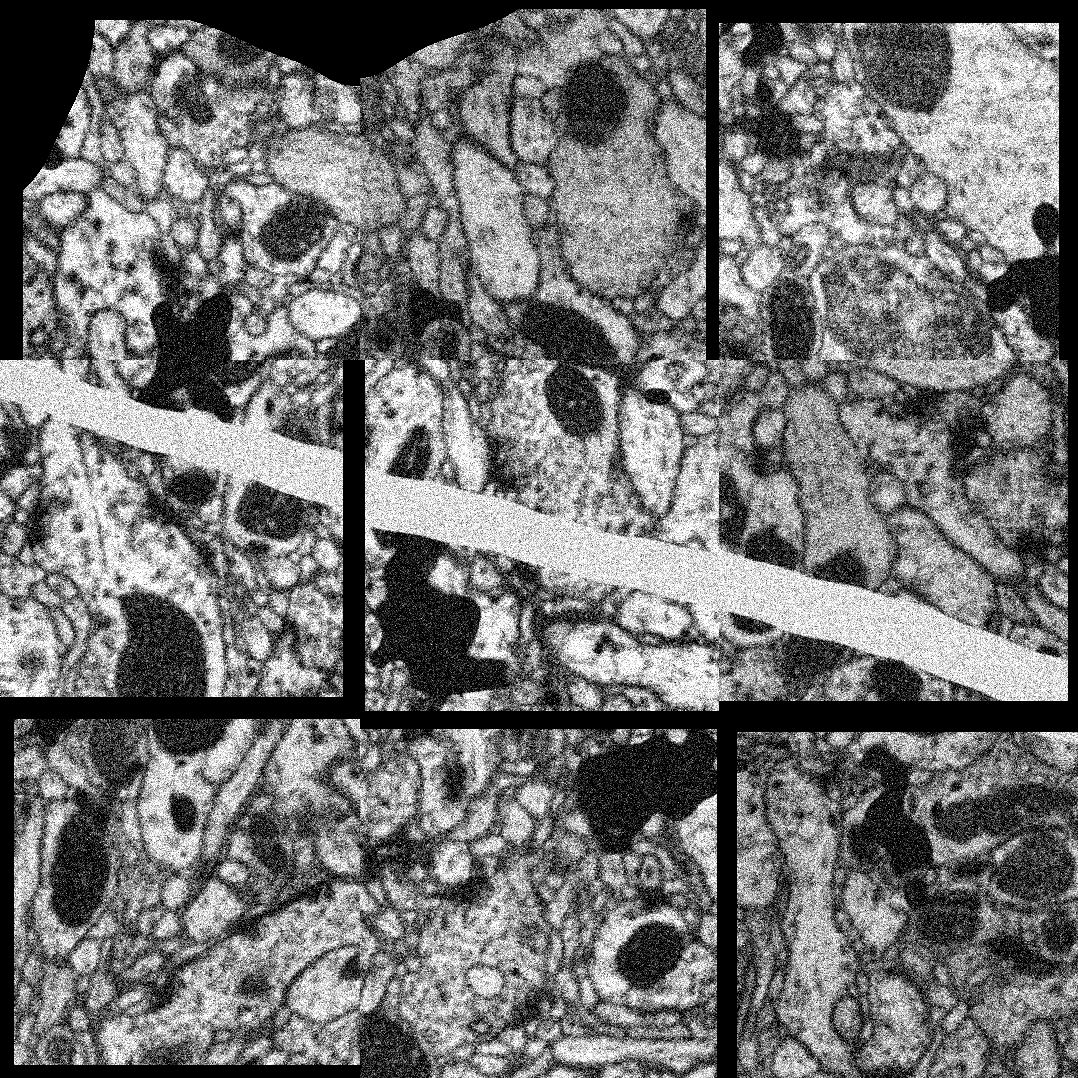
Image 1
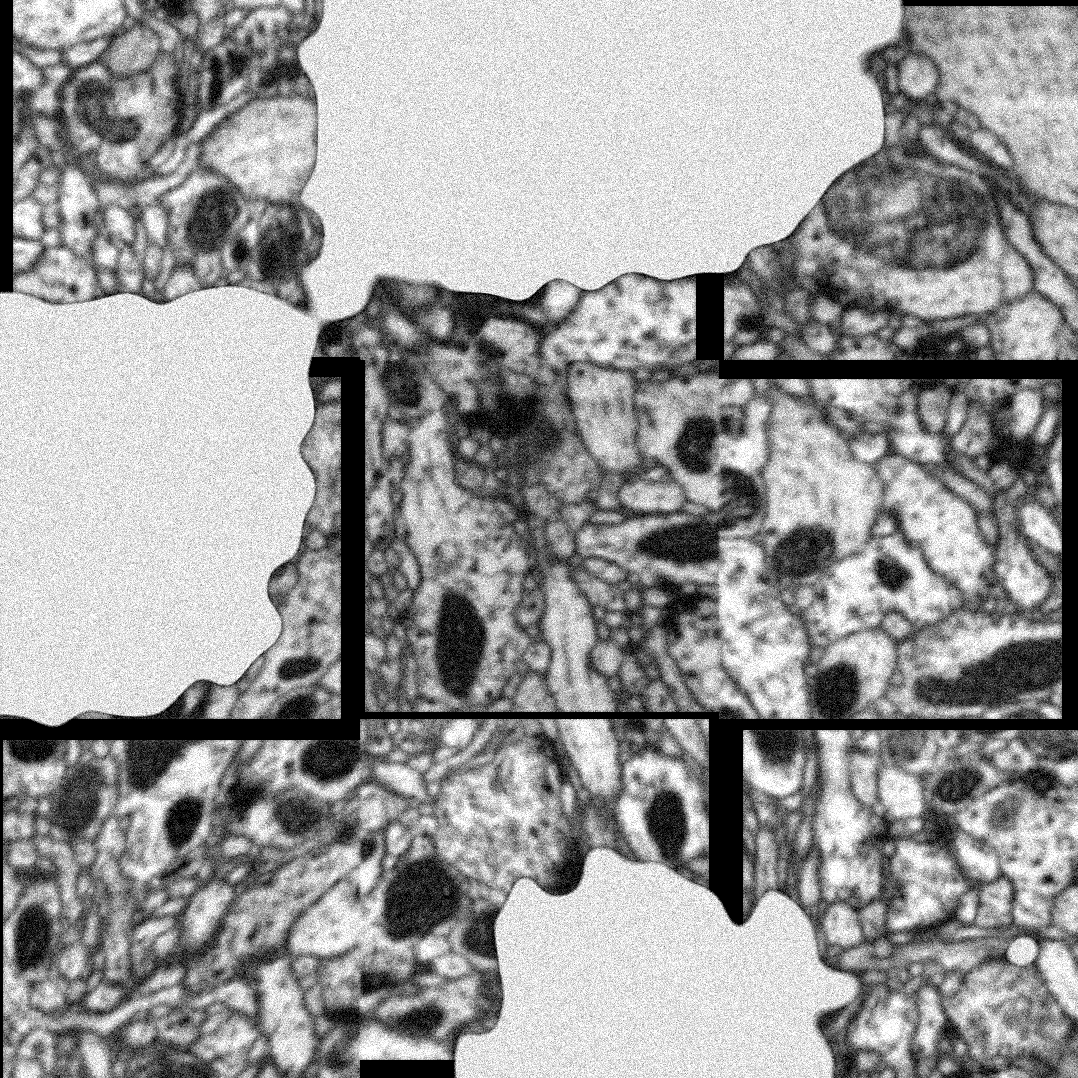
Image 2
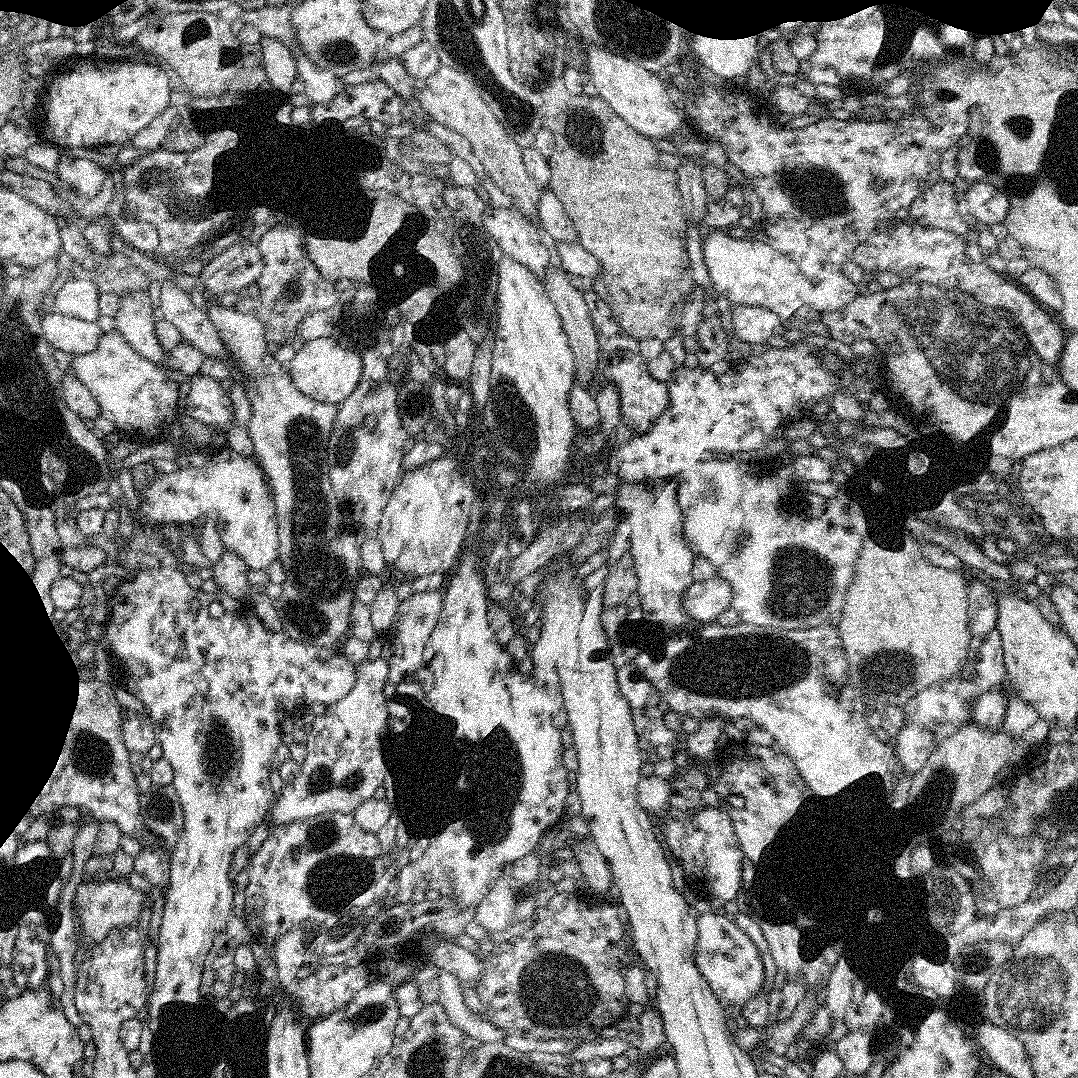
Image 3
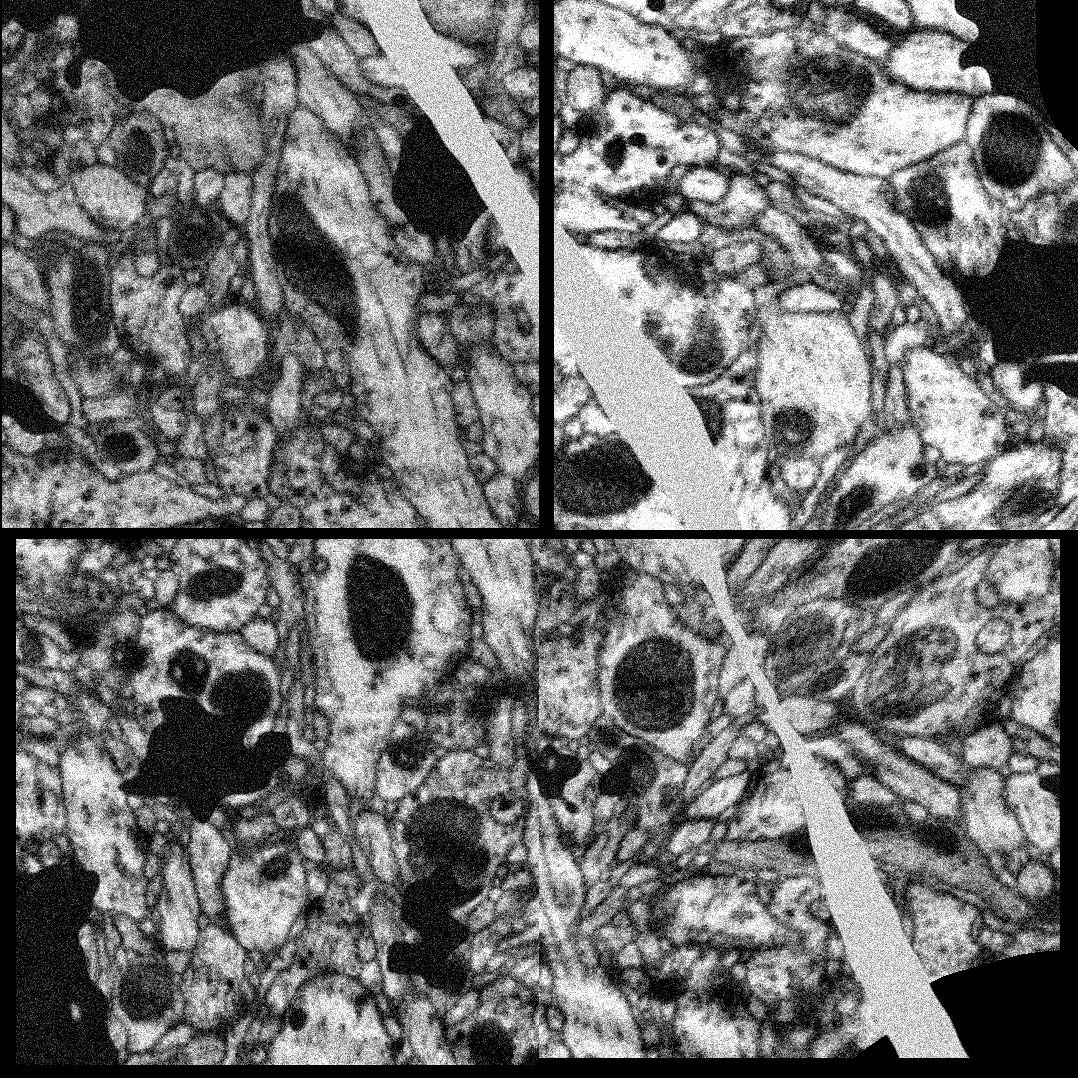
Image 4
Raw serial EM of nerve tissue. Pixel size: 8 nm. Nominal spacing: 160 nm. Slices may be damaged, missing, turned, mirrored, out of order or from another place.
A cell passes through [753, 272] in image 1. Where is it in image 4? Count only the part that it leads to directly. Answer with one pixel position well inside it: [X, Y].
[585, 91]

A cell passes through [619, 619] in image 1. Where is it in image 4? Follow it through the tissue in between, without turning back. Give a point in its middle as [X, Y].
[569, 398]

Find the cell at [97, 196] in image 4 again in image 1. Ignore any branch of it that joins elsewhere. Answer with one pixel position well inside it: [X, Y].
[319, 314]

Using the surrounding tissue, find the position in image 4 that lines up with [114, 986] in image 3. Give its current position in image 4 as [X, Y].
[31, 813]

